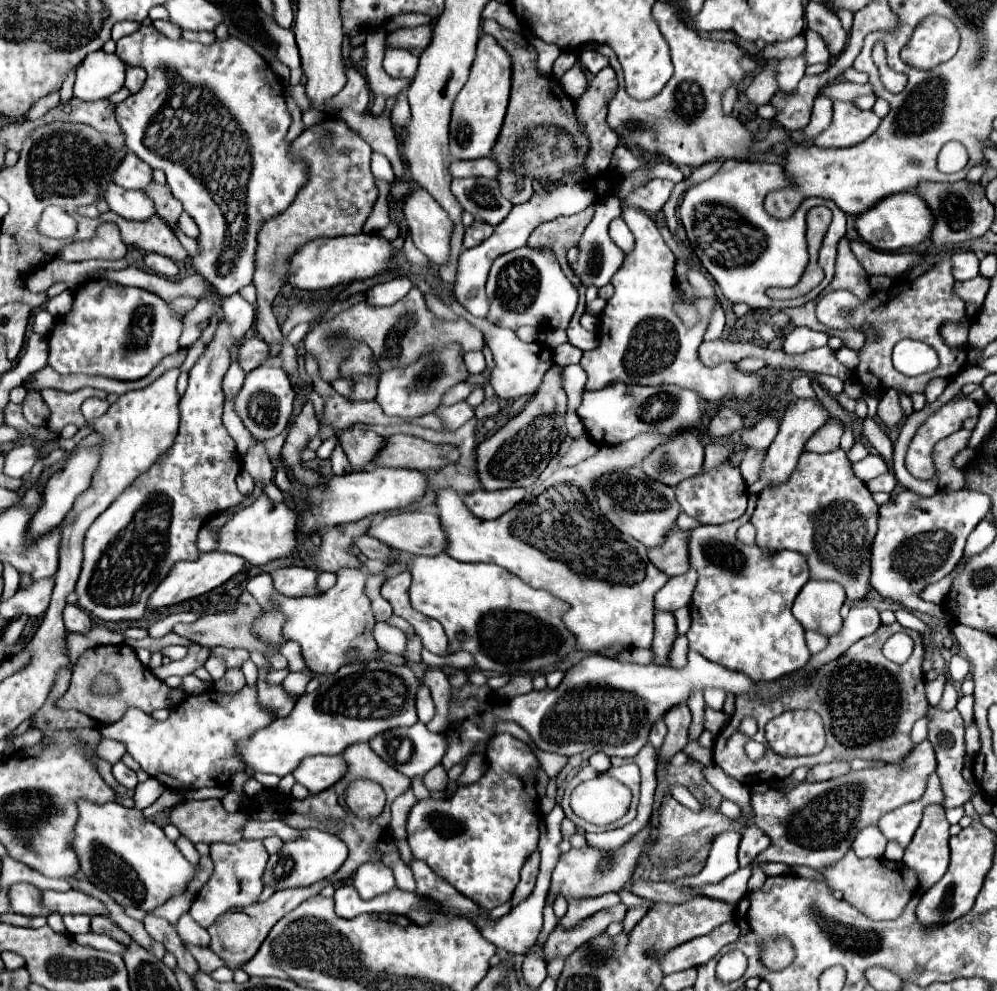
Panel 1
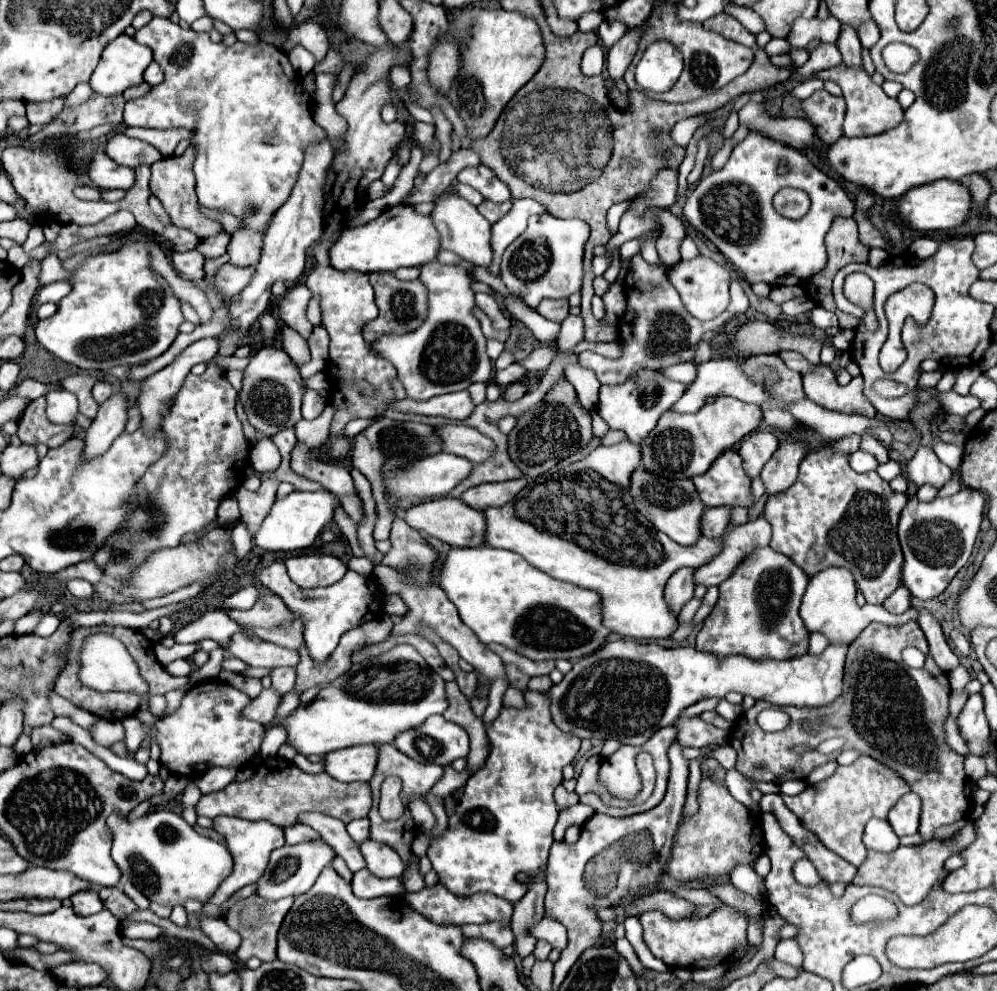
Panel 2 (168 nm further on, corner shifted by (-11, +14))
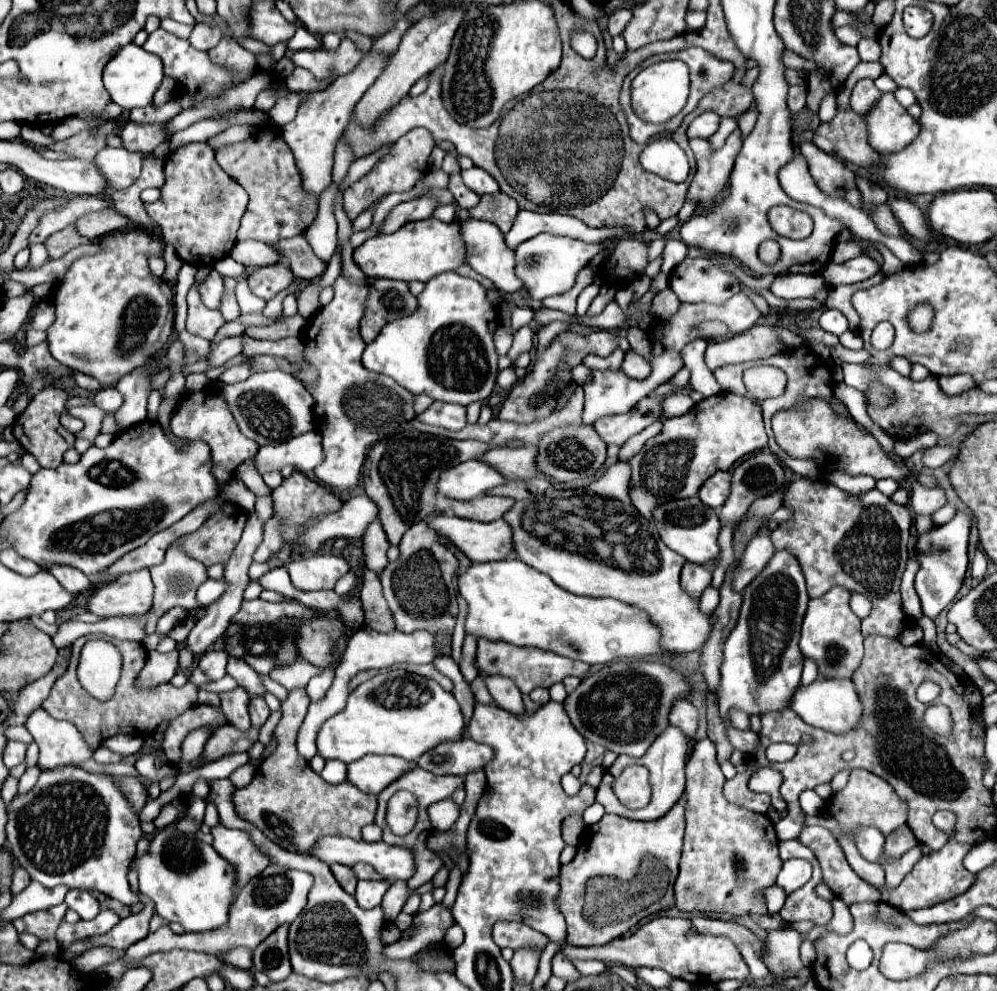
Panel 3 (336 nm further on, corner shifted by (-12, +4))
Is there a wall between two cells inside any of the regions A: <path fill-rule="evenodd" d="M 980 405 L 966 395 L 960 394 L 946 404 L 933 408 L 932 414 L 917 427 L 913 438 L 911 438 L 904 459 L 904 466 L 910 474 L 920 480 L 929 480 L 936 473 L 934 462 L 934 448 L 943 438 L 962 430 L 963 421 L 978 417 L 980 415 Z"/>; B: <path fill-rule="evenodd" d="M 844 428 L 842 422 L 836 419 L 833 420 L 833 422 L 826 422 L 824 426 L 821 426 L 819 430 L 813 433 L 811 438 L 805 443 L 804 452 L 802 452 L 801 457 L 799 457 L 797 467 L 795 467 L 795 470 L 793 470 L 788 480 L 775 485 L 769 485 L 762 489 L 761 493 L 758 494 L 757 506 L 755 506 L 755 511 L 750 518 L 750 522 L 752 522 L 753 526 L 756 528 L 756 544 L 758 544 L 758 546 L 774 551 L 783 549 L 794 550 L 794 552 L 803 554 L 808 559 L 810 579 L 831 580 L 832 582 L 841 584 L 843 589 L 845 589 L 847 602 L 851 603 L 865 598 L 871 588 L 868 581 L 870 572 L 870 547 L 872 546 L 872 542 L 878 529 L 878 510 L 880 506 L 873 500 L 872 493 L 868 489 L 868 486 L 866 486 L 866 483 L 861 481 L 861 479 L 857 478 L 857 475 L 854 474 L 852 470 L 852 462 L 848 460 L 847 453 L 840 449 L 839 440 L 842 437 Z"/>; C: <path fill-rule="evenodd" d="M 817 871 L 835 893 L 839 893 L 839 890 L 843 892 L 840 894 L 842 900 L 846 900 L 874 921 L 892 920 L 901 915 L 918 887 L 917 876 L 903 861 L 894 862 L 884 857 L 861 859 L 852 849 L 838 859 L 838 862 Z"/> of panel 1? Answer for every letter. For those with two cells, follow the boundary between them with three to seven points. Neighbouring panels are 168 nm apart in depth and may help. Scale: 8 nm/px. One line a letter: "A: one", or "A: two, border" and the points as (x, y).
A: one
B: two, border (839, 449), (823, 453), (804, 451)
C: one

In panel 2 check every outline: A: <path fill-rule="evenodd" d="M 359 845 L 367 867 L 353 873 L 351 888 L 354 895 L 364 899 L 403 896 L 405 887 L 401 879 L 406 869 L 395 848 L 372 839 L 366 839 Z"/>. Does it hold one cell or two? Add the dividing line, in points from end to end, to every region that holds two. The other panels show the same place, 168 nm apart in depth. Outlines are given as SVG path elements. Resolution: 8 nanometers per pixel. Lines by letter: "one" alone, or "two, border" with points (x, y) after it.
A: two, border (367, 867), (380, 877), (399, 876), (401, 878)

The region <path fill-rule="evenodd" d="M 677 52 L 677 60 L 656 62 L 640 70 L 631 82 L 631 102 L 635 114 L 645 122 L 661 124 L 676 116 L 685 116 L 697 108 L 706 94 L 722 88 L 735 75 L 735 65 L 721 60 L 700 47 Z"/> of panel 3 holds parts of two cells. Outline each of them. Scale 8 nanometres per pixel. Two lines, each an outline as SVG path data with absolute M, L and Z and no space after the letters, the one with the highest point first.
M689 47L677 52L681 60L690 68L690 91L687 102L679 116L690 114L697 108L706 94L722 88L735 75L735 65L728 60L721 60L700 47Z
M681 60L656 62L640 70L631 82L631 102L635 114L645 122L661 124L681 113L690 91L690 68Z

